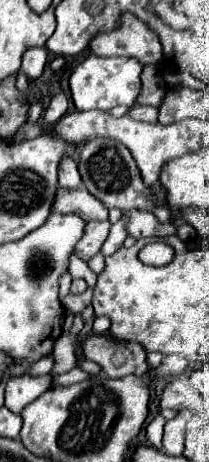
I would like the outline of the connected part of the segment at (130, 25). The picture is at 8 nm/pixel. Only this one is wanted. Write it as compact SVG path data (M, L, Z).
M123 16L119 30L99 34L89 44L93 54L99 56L133 56L141 64L155 64L163 60L163 50L159 38L135 16Z

